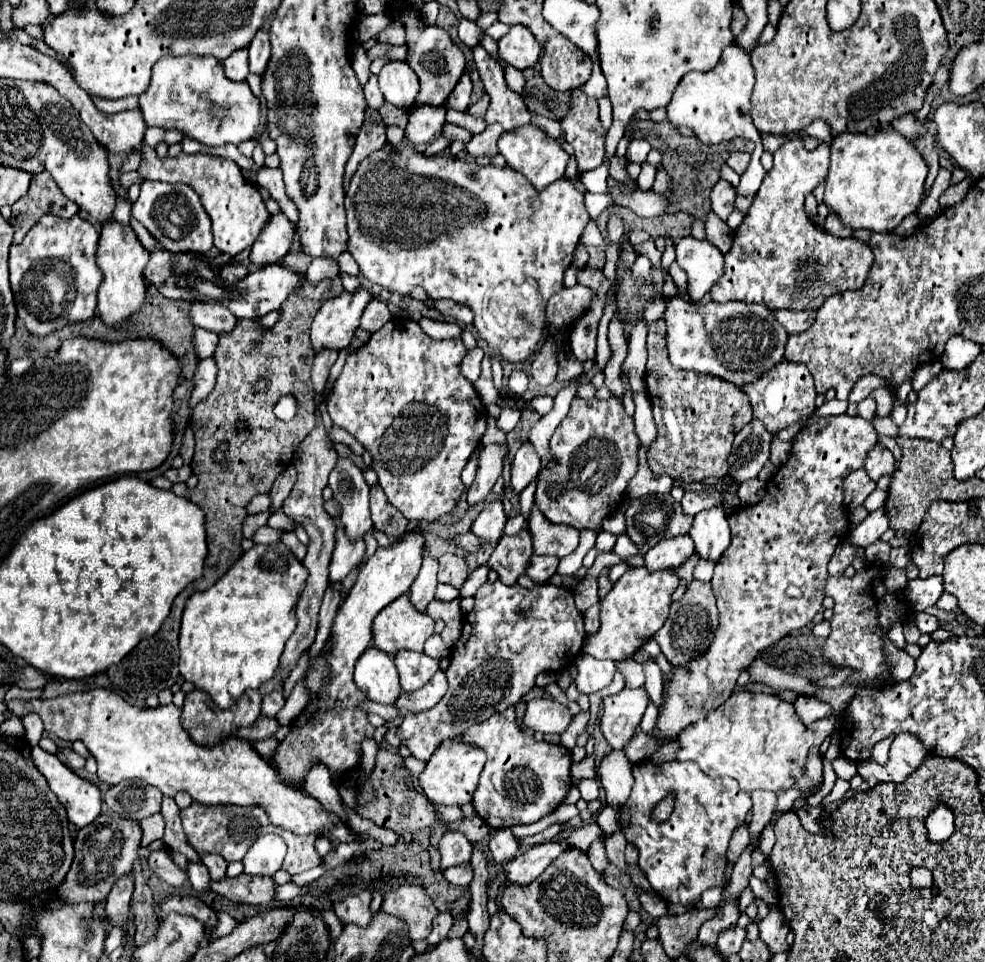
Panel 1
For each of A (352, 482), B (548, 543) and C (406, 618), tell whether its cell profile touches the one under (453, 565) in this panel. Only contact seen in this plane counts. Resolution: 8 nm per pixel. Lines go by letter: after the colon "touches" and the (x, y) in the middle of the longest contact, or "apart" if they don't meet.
A: apart
B: apart
C: apart

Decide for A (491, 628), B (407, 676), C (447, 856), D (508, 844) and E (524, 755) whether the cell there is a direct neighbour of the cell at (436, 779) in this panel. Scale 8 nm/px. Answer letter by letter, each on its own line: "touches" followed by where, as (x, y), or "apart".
A: touches (439, 746)
B: apart
C: apart
D: apart
E: touches (482, 767)

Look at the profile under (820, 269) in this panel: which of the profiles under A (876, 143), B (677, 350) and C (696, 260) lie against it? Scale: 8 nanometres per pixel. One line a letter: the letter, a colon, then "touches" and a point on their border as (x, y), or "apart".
A: touches (829, 162)
B: touches (745, 302)
C: touches (720, 275)

